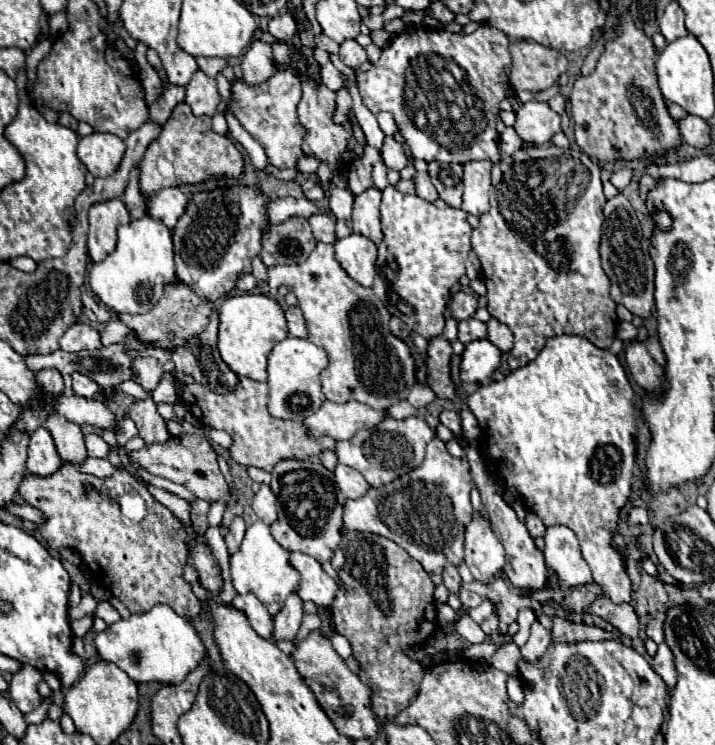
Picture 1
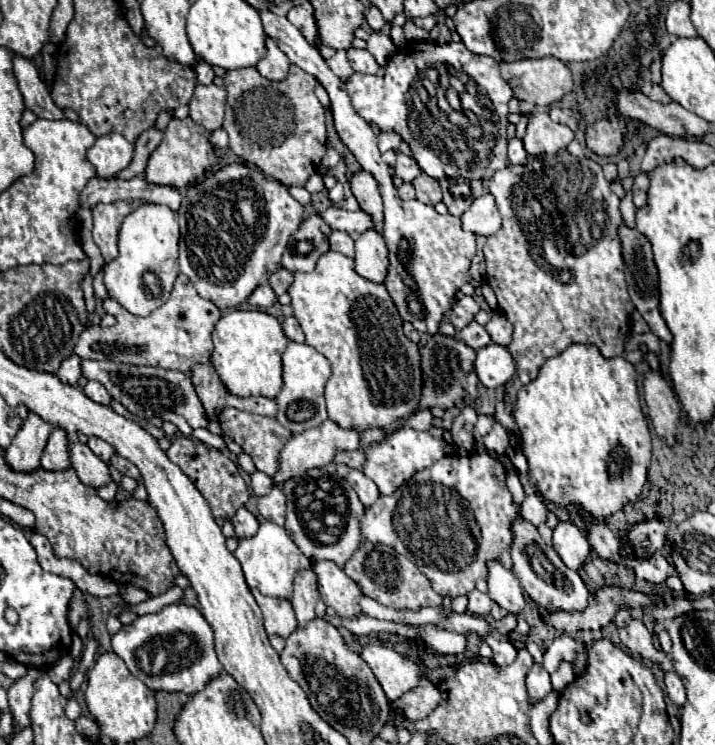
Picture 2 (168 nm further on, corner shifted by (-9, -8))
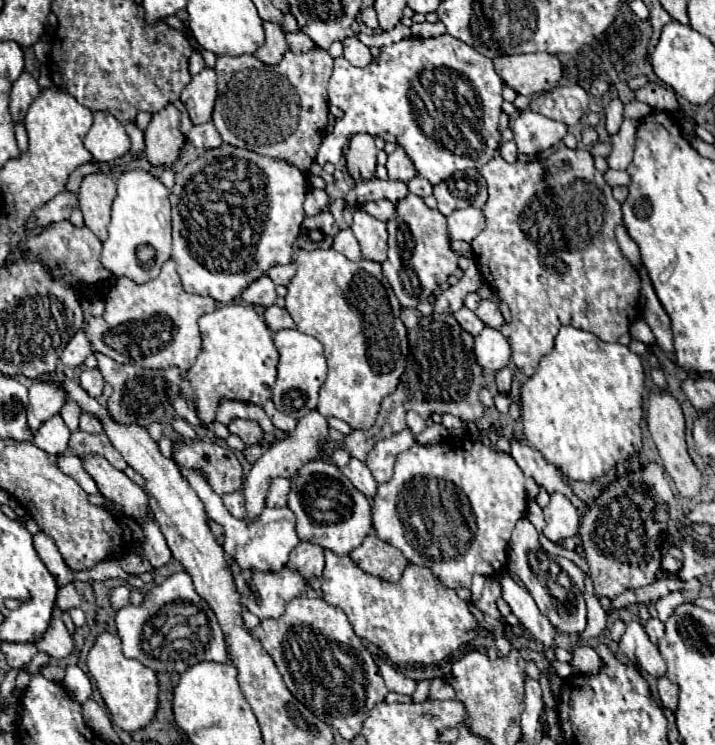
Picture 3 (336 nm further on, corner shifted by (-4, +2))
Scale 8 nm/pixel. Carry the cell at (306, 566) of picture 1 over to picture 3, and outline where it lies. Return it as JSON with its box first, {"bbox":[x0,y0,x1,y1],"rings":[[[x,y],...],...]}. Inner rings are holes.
{"bbox":[321,549,481,667],"rings":[[[327,549],[321,591],[329,605],[337,605],[345,611],[357,637],[377,645],[385,657],[399,667],[449,659],[461,645],[481,633],[481,625],[469,611],[469,603],[459,599],[453,589],[445,587],[439,577],[423,565],[407,563],[401,579],[389,583],[359,569],[351,557],[339,557]]]}

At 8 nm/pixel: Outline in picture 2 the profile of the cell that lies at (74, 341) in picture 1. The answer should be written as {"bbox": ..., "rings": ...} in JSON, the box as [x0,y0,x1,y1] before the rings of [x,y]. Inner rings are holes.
{"bbox":[74,275,220,373],"rings":[[[178,275],[170,299],[152,315],[136,317],[118,305],[118,335],[116,327],[90,325],[80,333],[74,353],[80,359],[116,359],[116,363],[158,365],[186,373],[196,363],[210,361],[214,351],[212,333],[220,317],[220,309],[212,301],[202,299],[186,275]]]}

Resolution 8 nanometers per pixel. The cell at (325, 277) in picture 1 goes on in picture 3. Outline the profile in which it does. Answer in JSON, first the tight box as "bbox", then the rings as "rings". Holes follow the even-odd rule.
{"bbox":[287,249,409,429],"rings":[[[299,249],[295,257],[297,273],[287,285],[287,311],[293,317],[297,329],[315,337],[323,349],[327,359],[327,379],[319,389],[319,405],[317,411],[323,417],[337,417],[349,423],[353,429],[369,429],[373,427],[383,397],[393,393],[399,383],[399,377],[405,369],[409,345],[407,345],[407,329],[401,323],[401,305],[387,283],[381,263],[377,261],[349,261],[345,255],[335,249],[315,249],[305,251]]]}

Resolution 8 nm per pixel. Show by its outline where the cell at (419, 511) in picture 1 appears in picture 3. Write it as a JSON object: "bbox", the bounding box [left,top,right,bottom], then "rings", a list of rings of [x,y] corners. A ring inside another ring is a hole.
{"bbox":[373,439,525,589],"rings":[[[447,439],[433,447],[413,445],[397,455],[393,479],[379,485],[373,497],[373,527],[377,537],[397,547],[407,561],[433,569],[445,587],[469,589],[473,575],[493,577],[505,571],[511,531],[517,519],[525,517],[525,511],[525,475],[511,455],[501,455],[481,441]]]}

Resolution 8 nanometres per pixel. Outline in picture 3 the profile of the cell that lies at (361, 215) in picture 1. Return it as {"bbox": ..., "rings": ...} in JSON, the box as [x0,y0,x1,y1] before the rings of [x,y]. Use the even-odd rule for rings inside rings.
{"bbox":[347,133,377,181],"rings":[[[357,133],[349,141],[347,153],[347,169],[355,181],[375,177],[375,163],[377,163],[377,149],[375,141],[367,133]]]}

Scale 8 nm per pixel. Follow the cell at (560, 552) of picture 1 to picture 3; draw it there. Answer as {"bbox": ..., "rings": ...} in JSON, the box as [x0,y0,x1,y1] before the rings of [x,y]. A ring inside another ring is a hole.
{"bbox":[543,493,579,543],"rings":[[[551,493],[551,501],[543,509],[543,515],[545,515],[543,533],[549,541],[557,543],[559,539],[567,539],[577,533],[579,513],[563,493]]]}

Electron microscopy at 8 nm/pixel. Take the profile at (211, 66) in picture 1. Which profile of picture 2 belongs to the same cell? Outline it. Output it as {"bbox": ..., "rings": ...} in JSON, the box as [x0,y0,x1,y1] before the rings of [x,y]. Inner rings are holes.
{"bbox":[194,61,214,85],"rings":[[[200,61],[200,63],[194,67],[194,71],[196,71],[200,83],[210,85],[210,83],[214,81],[214,69],[212,69],[212,65],[208,65],[206,61]]]}

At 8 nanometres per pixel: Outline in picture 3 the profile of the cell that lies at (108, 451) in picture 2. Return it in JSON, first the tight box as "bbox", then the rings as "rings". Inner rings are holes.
{"bbox":[79,411,103,433],"rings":[[[81,411],[79,427],[81,427],[83,431],[87,431],[87,433],[101,433],[101,431],[103,431],[103,427],[101,427],[101,421],[99,421],[95,415],[87,413],[87,411]]]}

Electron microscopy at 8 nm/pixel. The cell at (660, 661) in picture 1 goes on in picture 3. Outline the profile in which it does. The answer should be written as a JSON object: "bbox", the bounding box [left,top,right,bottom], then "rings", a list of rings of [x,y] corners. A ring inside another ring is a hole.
{"bbox":[657,677,677,711],"rings":[[[659,677],[657,691],[659,691],[663,707],[669,711],[675,711],[677,709],[677,685],[673,685],[667,677]]]}

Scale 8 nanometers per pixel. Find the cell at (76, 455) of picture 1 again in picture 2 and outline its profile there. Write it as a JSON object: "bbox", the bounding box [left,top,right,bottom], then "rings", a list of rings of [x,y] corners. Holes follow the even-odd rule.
{"bbox":[70,441,112,489],"rings":[[[70,441],[70,463],[84,485],[98,489],[112,479],[108,465],[102,459],[98,459],[88,445],[80,441]]]}

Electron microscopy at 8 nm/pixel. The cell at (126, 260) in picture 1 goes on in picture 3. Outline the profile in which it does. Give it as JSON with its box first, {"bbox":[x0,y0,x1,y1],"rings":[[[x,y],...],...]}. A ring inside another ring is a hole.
{"bbox":[101,169,171,283],"rings":[[[131,169],[119,175],[117,195],[111,205],[109,237],[103,243],[101,263],[115,277],[129,277],[145,283],[161,271],[161,265],[171,257],[171,205],[169,189],[149,171]]]}

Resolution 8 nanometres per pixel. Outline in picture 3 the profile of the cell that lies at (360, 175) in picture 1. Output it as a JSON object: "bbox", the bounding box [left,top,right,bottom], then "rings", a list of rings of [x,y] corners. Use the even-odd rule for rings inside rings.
{"bbox":[329,198,349,229],"rings":[[[339,198],[334,200],[329,205],[329,211],[333,215],[335,222],[337,223],[340,229],[349,228],[344,220],[344,211],[345,211],[345,200],[344,198]]]}

